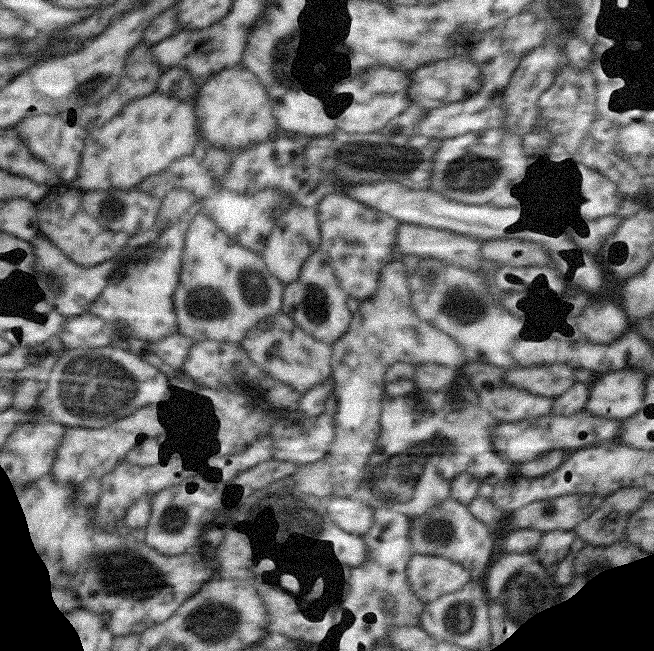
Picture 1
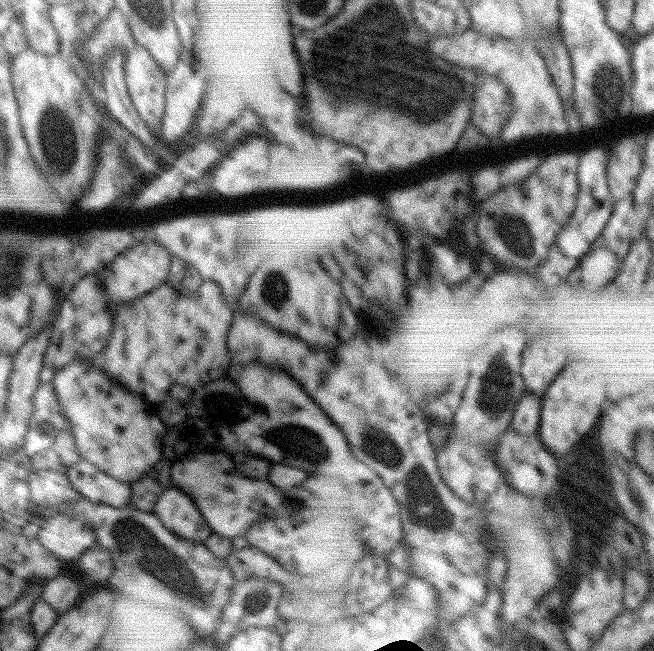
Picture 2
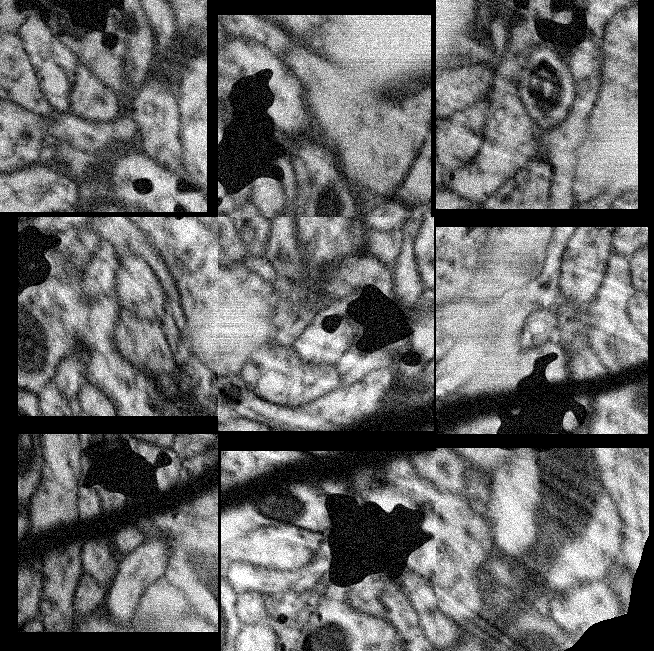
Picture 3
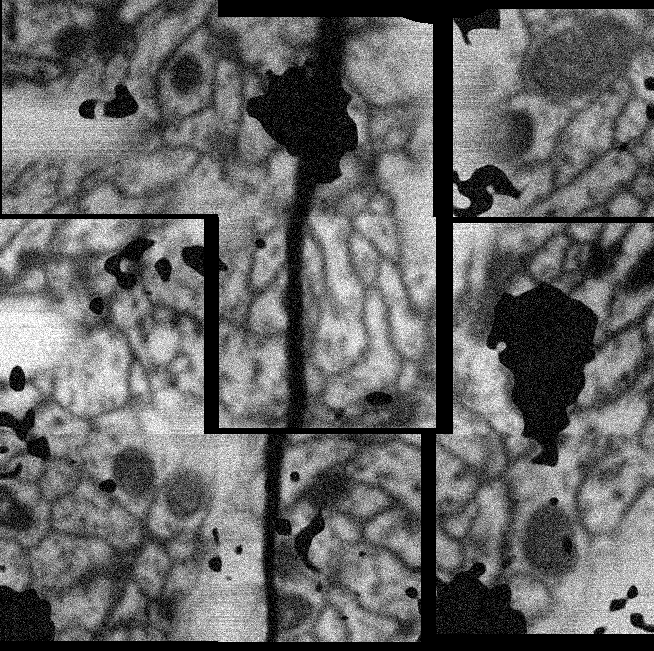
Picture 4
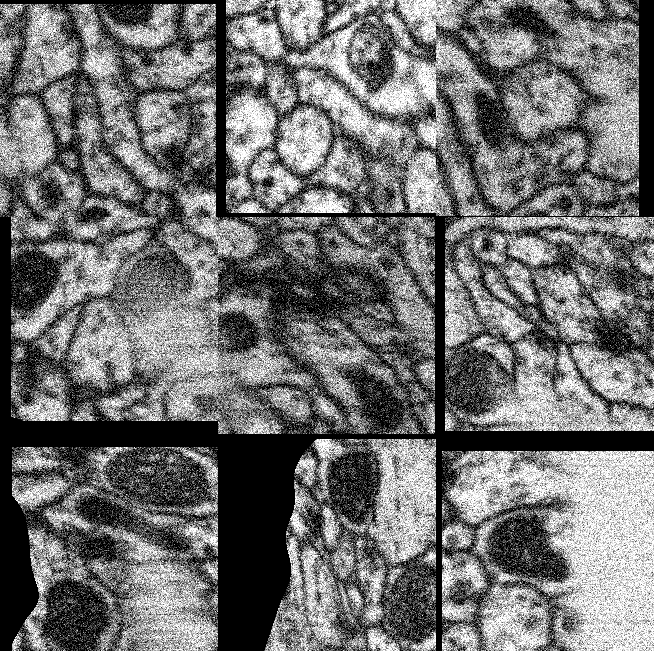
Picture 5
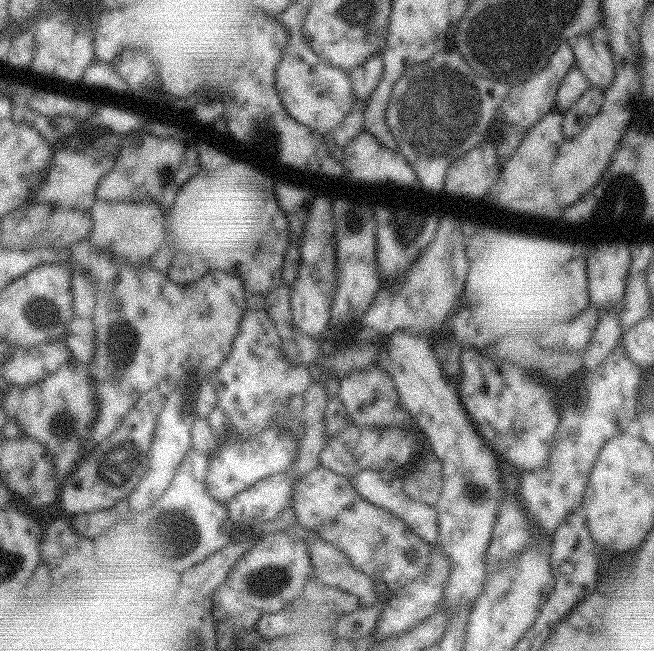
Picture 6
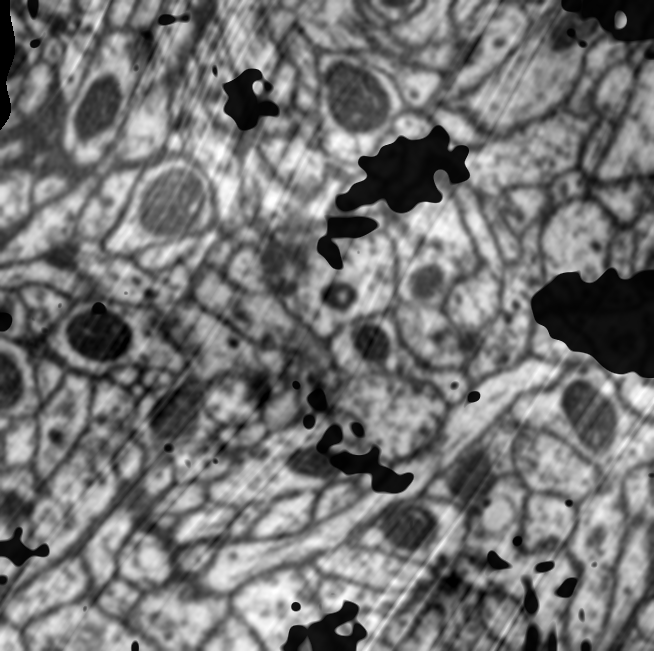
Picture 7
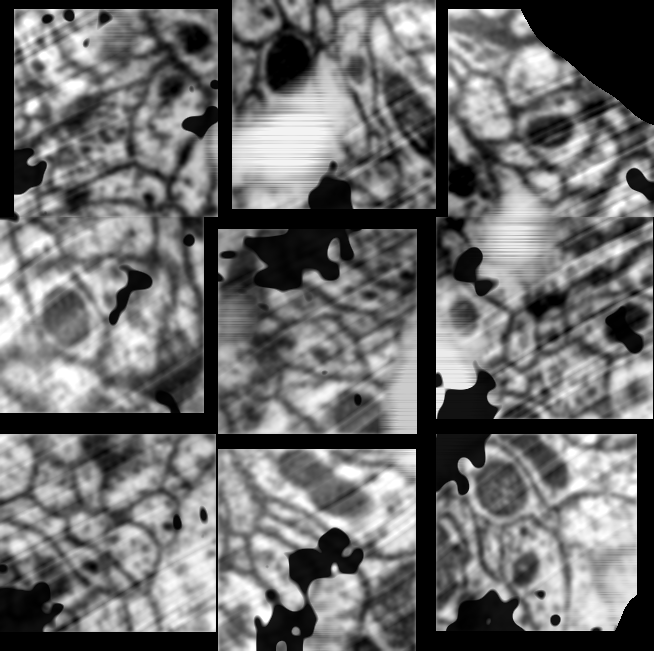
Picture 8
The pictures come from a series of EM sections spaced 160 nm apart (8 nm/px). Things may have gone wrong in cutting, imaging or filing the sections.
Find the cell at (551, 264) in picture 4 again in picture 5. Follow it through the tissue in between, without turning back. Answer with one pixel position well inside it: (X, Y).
(586, 408)

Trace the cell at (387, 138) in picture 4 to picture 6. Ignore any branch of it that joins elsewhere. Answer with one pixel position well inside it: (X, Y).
(364, 79)

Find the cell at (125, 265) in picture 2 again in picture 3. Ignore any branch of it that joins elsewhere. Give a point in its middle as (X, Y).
(141, 289)

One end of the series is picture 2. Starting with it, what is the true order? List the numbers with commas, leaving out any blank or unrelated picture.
2, 3, 7, 1, 5, 8, 6, 4

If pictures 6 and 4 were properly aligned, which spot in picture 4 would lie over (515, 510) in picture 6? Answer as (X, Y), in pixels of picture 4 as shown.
(545, 544)

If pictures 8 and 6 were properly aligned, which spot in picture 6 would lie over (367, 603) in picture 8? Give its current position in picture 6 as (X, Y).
(457, 158)

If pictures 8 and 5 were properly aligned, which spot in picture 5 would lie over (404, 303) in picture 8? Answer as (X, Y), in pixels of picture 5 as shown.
(294, 237)

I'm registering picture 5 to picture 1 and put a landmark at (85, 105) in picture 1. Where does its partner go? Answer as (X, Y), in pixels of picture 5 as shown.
(624, 326)

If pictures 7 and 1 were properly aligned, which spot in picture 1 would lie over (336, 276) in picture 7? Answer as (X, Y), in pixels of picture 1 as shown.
(295, 371)

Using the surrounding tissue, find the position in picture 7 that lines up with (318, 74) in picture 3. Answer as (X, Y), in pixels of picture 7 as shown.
(440, 81)

